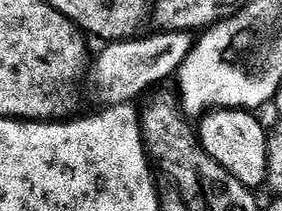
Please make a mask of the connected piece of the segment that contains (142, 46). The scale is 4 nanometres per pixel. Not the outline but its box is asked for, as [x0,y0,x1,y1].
[91,32,194,107]

